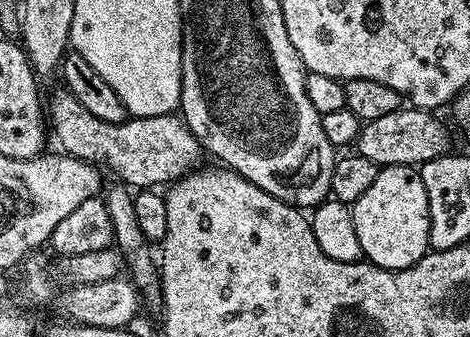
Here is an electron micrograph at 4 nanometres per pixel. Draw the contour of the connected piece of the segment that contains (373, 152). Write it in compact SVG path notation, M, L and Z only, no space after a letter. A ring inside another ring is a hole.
M401 108L397 112L389 112L389 116L380 116L378 120L362 123L359 137L353 143L354 149L361 156L376 162L381 168L384 166L418 167L424 162L439 158L452 149L451 134L447 131L446 124L435 117L439 116L436 116L432 111L418 108Z

